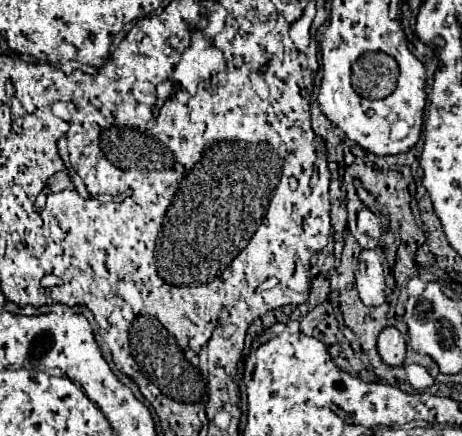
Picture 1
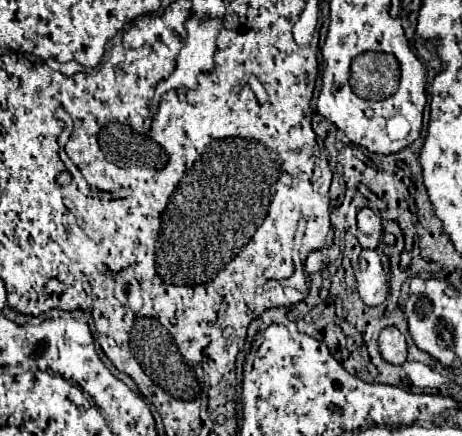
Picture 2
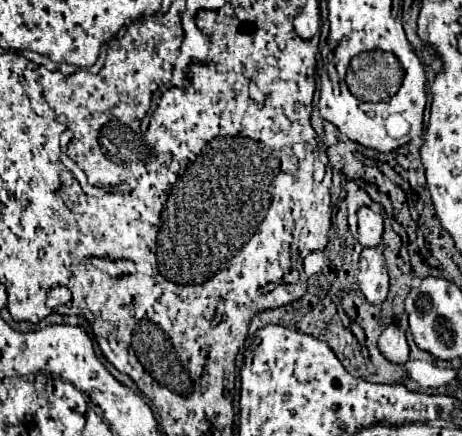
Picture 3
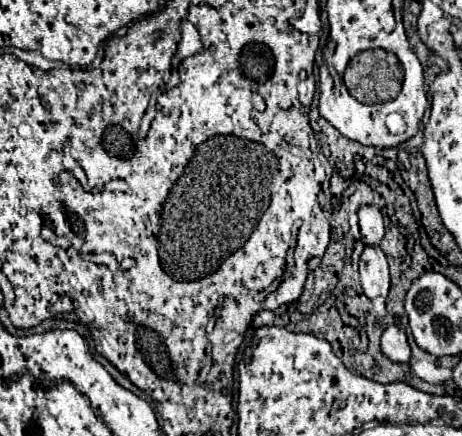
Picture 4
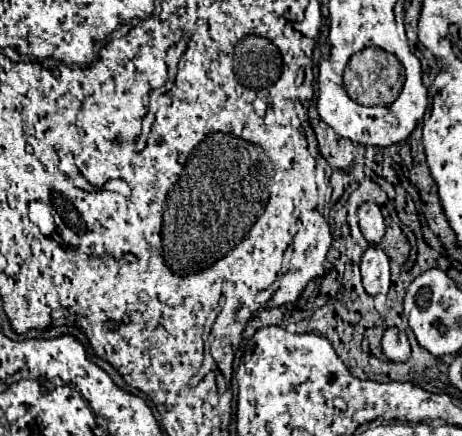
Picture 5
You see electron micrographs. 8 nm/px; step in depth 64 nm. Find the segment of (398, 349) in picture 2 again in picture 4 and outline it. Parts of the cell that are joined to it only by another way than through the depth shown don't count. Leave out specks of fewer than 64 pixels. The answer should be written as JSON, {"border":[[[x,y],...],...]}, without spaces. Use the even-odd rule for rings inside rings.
{"border":[[[388,326],[382,334],[382,352],[392,362],[408,362],[410,346],[406,340],[406,332],[398,326]]]}

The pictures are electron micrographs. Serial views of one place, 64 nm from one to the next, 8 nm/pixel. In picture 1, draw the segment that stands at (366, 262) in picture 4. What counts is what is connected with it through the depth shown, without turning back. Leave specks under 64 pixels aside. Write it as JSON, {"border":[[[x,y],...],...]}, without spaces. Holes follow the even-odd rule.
{"border":[[[362,250],[358,272],[356,272],[356,288],[360,300],[366,306],[380,306],[386,300],[384,292],[384,268],[382,258],[376,250]]]}

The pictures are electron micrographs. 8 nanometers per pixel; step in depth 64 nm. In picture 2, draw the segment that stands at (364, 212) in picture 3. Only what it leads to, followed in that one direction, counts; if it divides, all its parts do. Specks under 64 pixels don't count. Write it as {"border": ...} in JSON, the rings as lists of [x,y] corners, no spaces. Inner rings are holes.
{"border":[[[362,208],[358,212],[358,242],[362,248],[376,248],[382,238],[382,218],[374,214],[370,208]]]}

